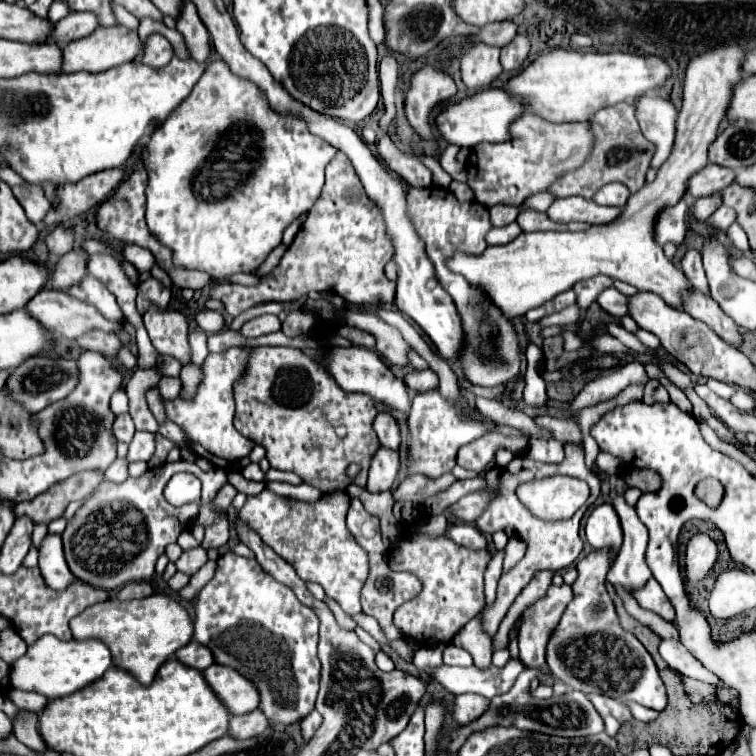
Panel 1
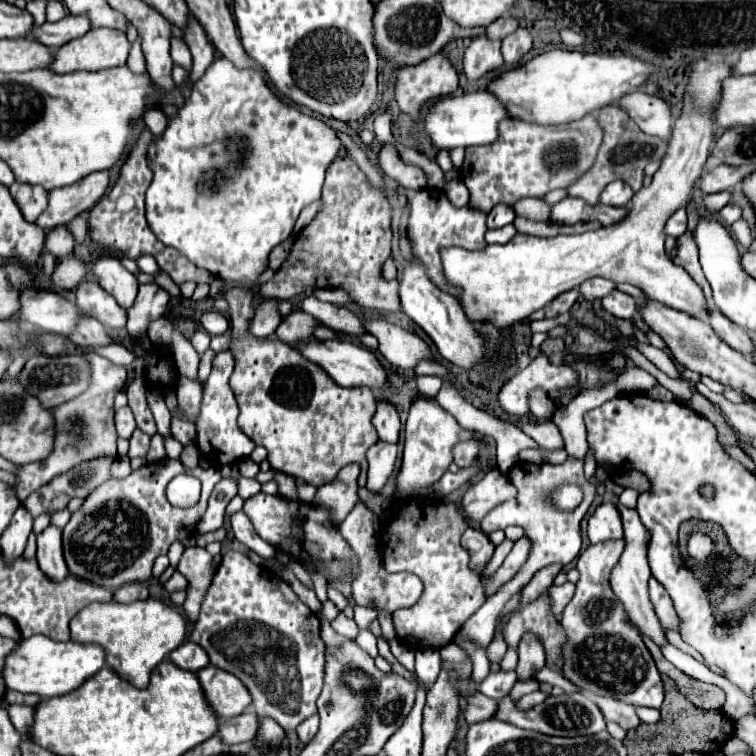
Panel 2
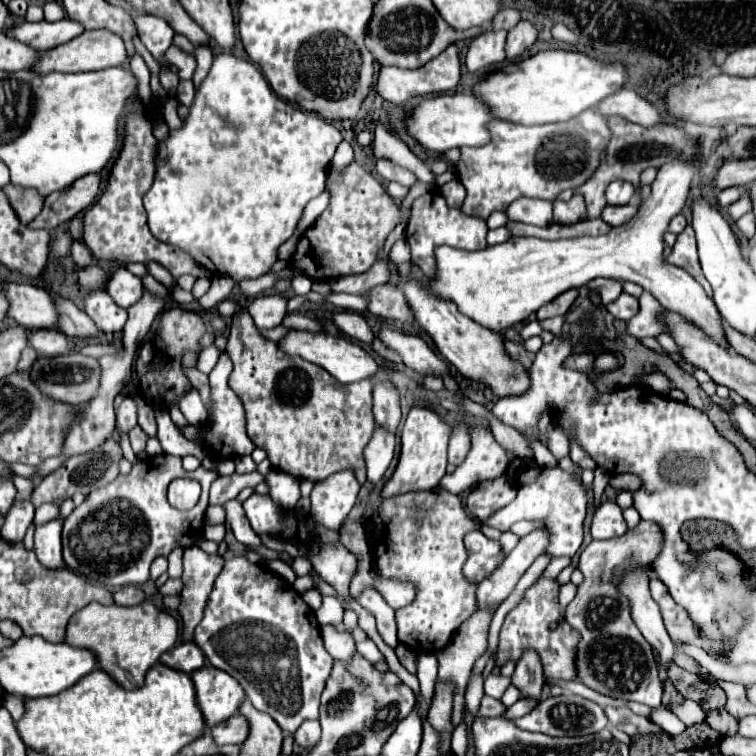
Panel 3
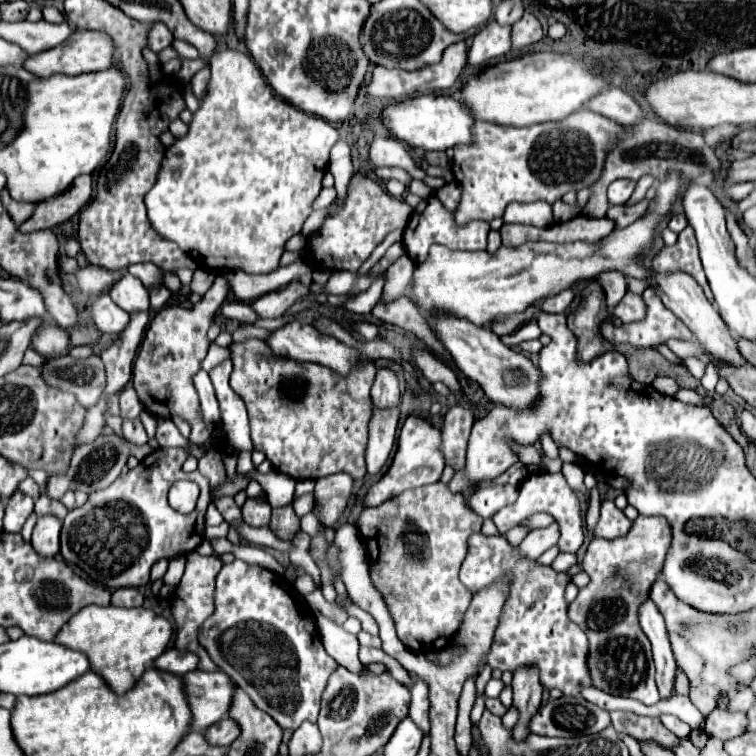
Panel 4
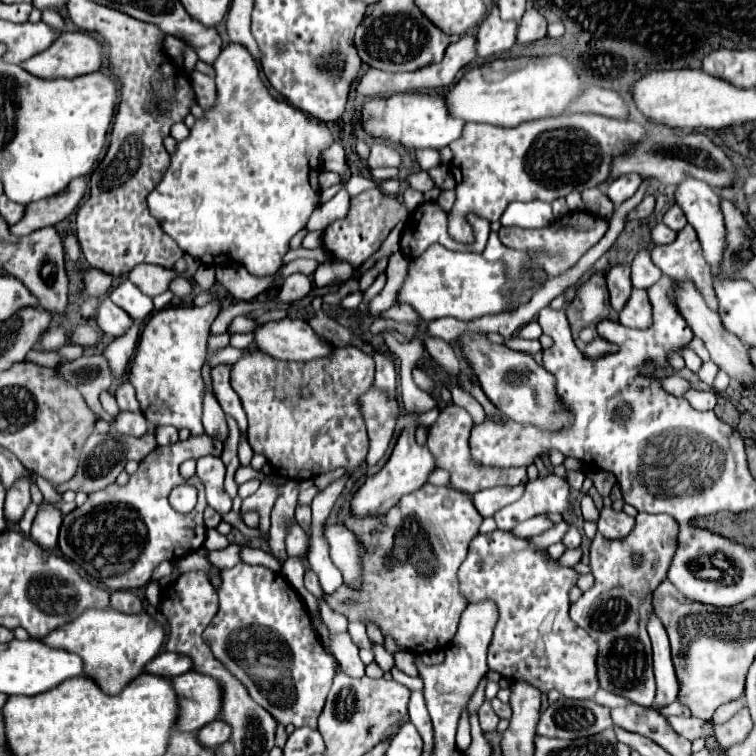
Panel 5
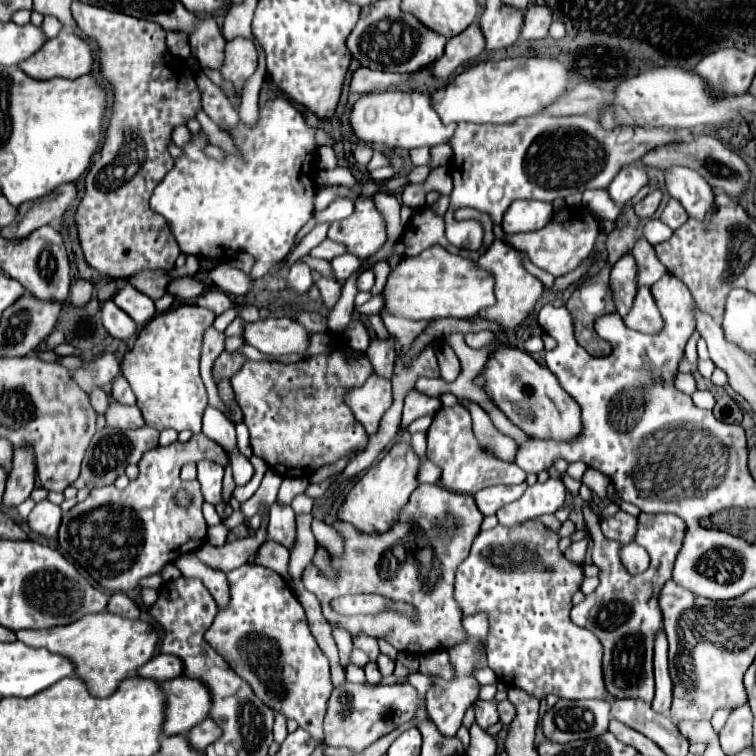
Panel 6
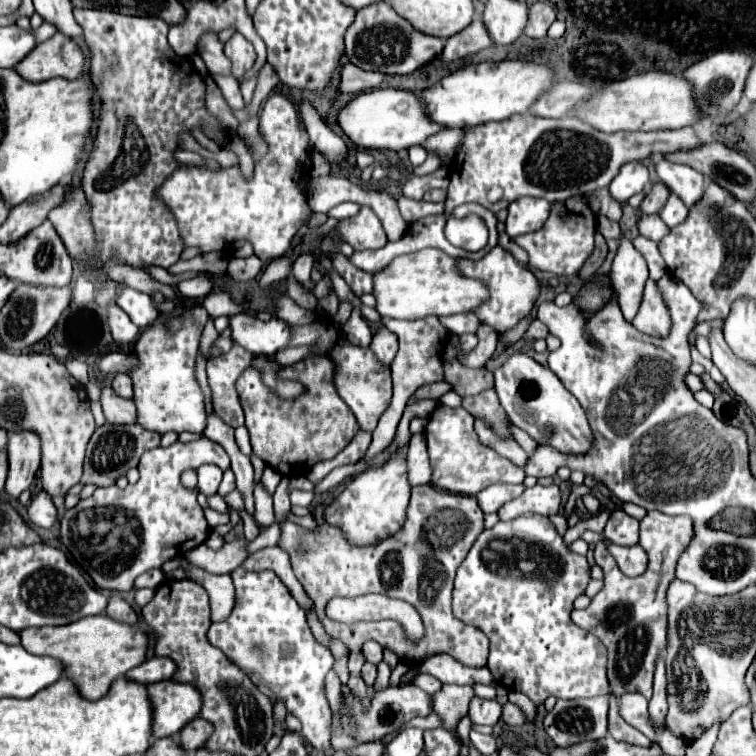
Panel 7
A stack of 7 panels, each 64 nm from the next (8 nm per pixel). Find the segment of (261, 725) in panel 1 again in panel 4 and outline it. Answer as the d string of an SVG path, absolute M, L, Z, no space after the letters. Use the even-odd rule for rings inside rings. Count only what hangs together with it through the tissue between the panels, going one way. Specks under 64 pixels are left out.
M230 716L222 718L222 722L216 722L206 732L206 738L210 738L210 742L214 742L214 746L230 746L238 736L240 736L240 726Z

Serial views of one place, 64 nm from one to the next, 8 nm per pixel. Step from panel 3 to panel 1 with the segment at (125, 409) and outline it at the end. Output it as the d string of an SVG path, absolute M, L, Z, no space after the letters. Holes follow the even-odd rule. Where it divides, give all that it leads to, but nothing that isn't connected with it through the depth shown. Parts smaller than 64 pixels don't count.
M122 414L122 418L116 418L114 422L114 436L118 442L130 442L134 436L134 422L130 414Z

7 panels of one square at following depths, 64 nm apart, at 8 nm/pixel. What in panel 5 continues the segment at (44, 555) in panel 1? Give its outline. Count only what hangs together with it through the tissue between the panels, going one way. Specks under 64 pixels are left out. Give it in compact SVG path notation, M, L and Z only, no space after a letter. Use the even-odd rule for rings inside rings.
M42 504L34 524L32 524L32 540L44 548L44 550L54 550L58 546L58 530L62 526L62 514L54 504Z

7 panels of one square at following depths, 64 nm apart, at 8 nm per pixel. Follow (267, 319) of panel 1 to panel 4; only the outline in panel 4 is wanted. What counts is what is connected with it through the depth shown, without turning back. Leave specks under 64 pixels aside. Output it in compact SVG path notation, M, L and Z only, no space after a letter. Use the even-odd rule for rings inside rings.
M294 280L284 290L270 292L270 294L256 298L250 306L258 314L258 318L280 318L296 302L296 298L300 298L304 294L308 294L308 288L300 286Z

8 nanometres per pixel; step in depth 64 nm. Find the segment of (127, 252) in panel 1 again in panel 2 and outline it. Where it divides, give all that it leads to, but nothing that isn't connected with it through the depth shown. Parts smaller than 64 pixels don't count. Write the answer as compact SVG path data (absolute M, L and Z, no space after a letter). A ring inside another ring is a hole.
M138 256L136 258L136 264L138 264L138 268L140 268L140 272L146 272L146 274L156 274L158 272L158 264L156 264L156 260L152 258L152 256Z

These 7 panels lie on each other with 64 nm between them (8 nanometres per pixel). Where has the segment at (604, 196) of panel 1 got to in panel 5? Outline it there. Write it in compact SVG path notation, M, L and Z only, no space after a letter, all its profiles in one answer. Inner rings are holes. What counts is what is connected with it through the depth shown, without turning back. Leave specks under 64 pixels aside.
M628 174L626 178L616 178L606 188L606 196L612 200L614 206L620 206L624 200L628 200L638 190L640 184L642 184L642 178L638 178L636 174Z

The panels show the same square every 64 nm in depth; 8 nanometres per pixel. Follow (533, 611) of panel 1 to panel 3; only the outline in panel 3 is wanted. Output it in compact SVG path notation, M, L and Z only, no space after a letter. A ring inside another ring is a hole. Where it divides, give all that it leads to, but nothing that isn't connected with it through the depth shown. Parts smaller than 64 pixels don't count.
M568 582L568 584L564 584L564 586L560 586L560 608L564 610L570 602L572 602L572 598L576 596L576 586L572 584L572 582ZM524 650L512 674L512 684L522 692L522 696L540 698L544 678L542 678L542 662L536 650Z

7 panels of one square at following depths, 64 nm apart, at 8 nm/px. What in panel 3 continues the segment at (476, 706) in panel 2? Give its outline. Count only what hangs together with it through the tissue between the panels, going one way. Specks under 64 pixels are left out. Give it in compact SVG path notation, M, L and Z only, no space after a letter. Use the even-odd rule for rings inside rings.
M484 696L484 698L482 698L482 704L480 704L480 708L478 708L476 718L494 718L494 716L504 716L504 710L506 710L506 706L504 706L502 702L498 702L496 698Z

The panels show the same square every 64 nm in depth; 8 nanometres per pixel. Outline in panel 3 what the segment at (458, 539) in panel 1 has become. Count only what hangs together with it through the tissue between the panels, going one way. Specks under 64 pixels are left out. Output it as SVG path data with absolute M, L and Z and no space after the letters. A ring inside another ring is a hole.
M472 530L464 536L464 546L468 550L468 560L464 564L464 574L472 582L480 582L484 576L488 576L502 560L500 542L488 540L480 530Z

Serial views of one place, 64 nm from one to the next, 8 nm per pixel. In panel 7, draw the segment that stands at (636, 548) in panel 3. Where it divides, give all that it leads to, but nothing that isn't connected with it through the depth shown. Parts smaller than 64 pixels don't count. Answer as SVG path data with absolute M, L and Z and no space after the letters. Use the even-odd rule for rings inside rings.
M648 512L640 520L640 545L648 552L648 570L638 576L630 578L626 576L614 556L608 552L606 542L598 542L594 548L594 560L604 570L604 586L602 590L592 598L590 606L584 610L572 610L572 620L580 628L592 632L600 638L600 642L608 648L608 682L610 682L610 694L616 698L626 692L640 692L644 698L652 698L652 676L654 676L654 662L658 656L658 650L666 646L666 586L674 578L676 562L682 554L682 550L690 544L692 538L692 520L688 516L668 516L662 512Z

